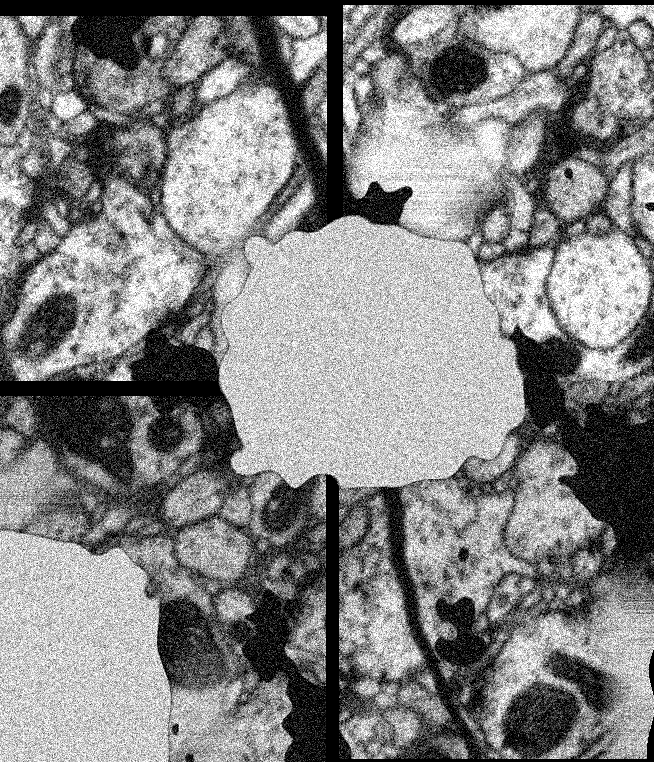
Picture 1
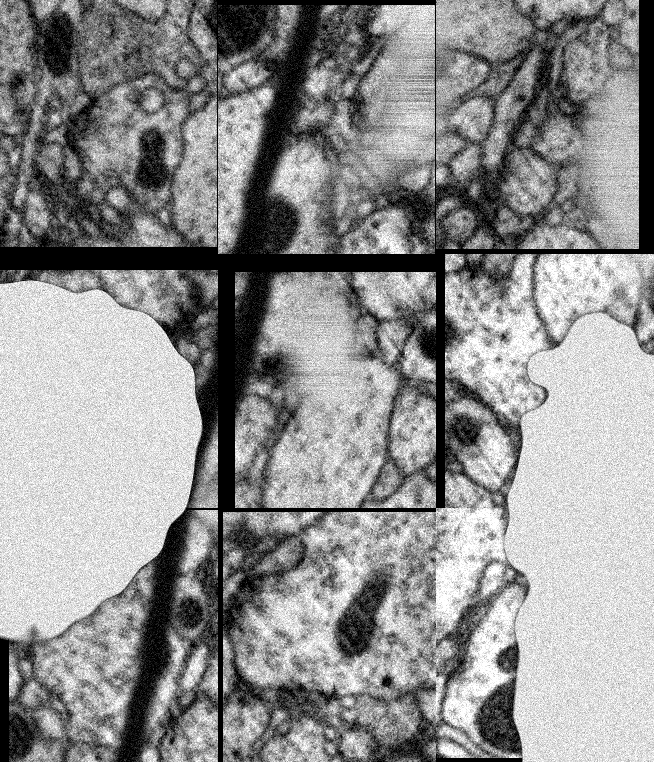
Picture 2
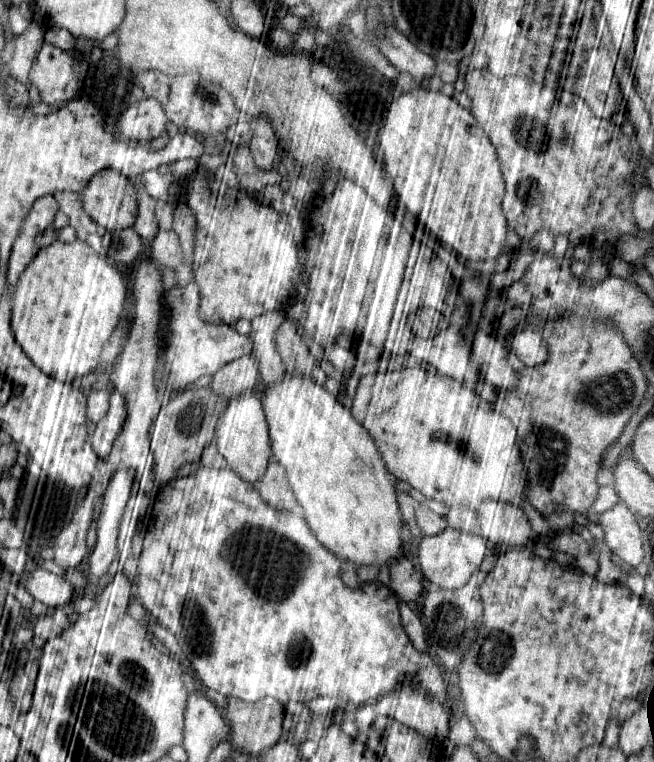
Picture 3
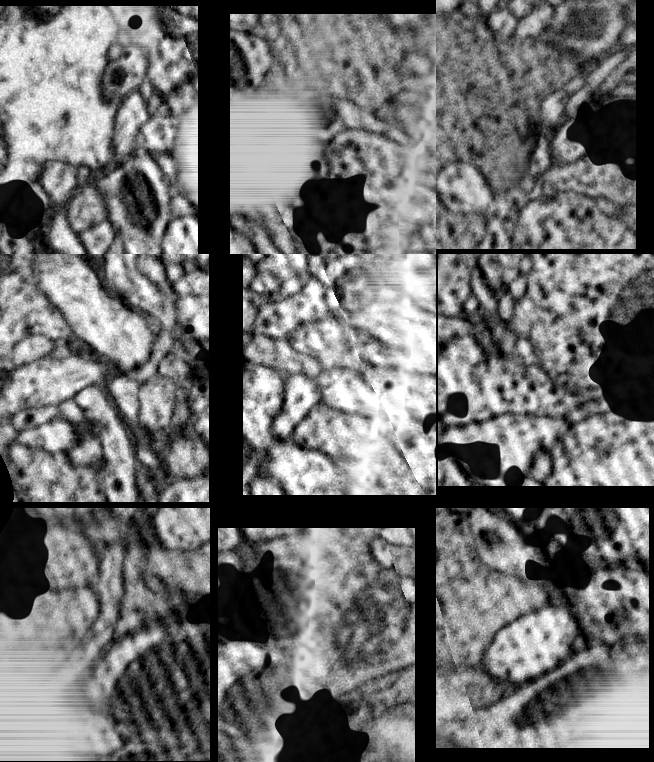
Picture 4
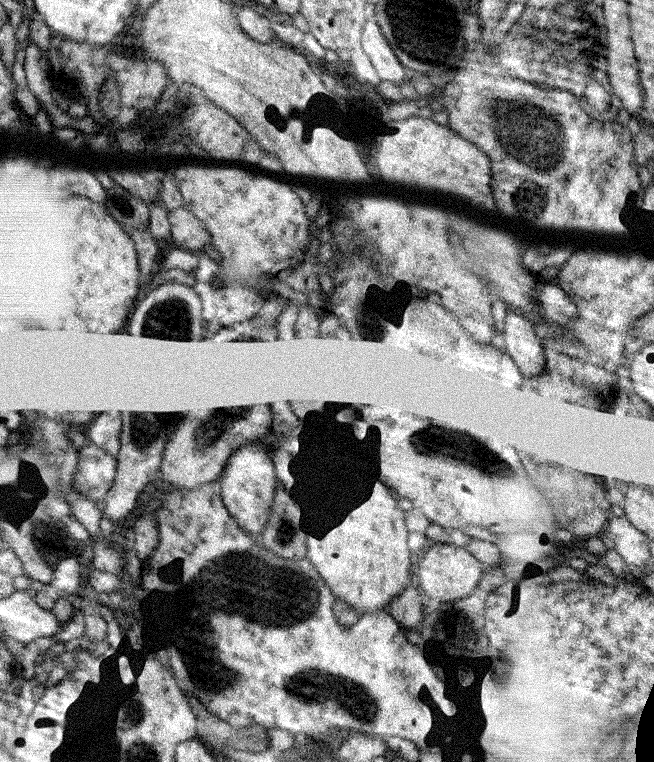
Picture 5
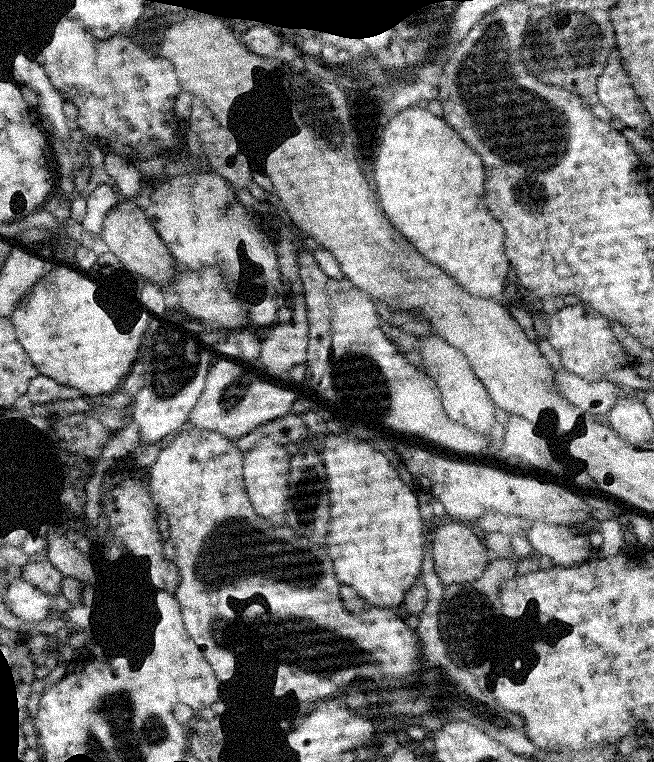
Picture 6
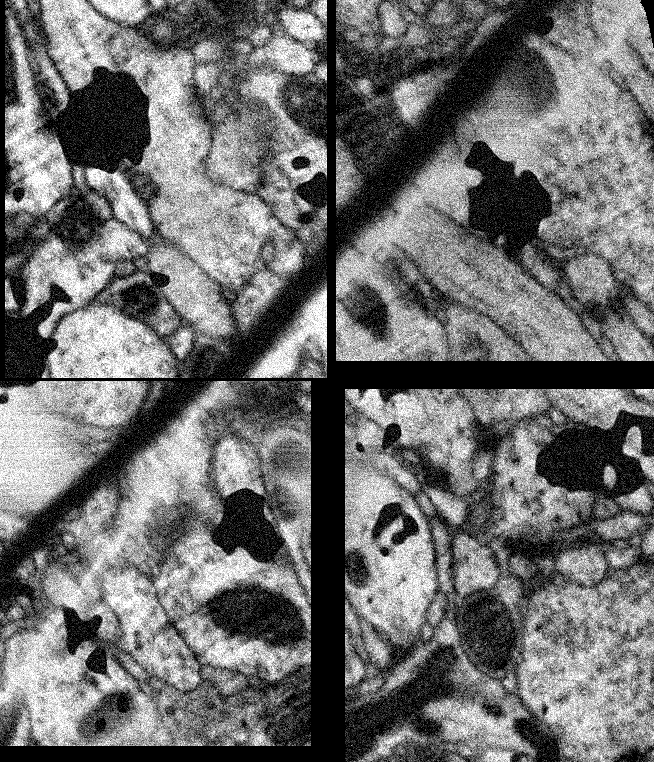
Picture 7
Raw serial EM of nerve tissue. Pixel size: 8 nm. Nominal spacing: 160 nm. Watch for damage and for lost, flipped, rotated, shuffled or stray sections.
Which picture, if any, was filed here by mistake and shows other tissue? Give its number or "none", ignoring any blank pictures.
4

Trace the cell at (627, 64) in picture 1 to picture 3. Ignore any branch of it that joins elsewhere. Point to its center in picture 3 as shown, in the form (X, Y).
(52, 72)

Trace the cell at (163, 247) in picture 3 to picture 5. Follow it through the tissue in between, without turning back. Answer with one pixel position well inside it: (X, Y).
(189, 234)

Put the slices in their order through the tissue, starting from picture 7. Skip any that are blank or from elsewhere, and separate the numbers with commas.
7, 6, 5, 3, 2, 1

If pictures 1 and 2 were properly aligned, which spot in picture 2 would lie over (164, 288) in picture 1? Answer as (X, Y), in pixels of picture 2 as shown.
(176, 297)

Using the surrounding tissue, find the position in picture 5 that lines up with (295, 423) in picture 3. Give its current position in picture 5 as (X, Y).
(292, 442)

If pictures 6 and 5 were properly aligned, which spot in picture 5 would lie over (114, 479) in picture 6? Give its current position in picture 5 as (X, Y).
(104, 523)

